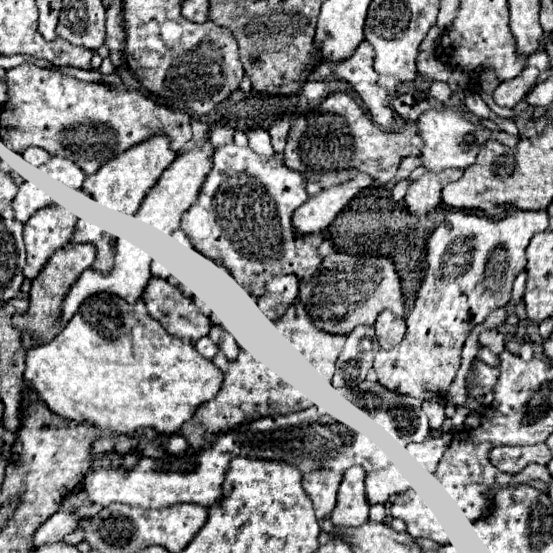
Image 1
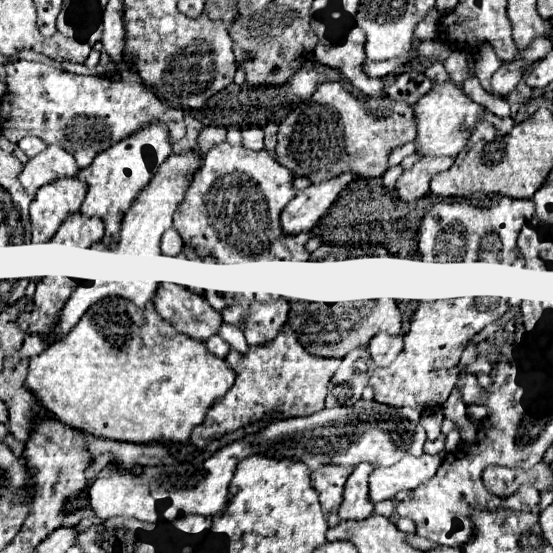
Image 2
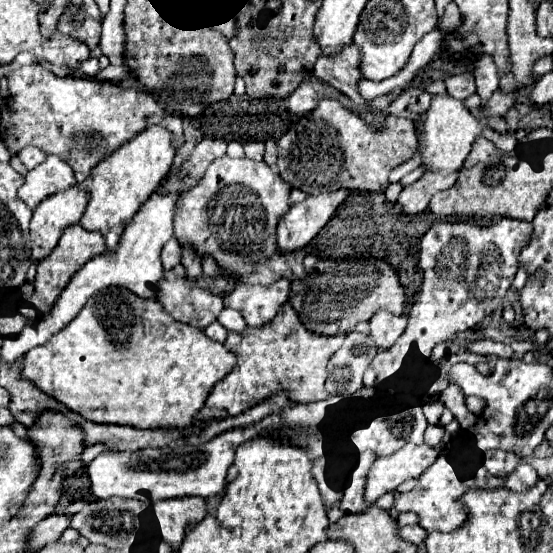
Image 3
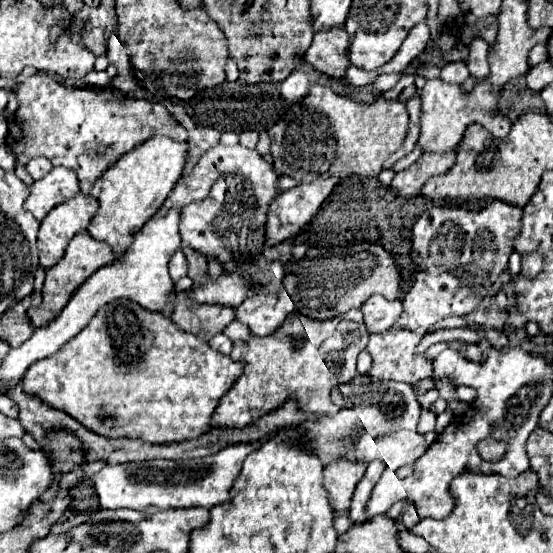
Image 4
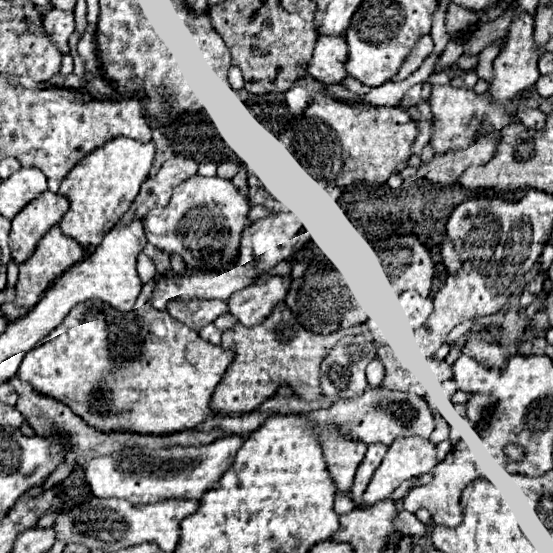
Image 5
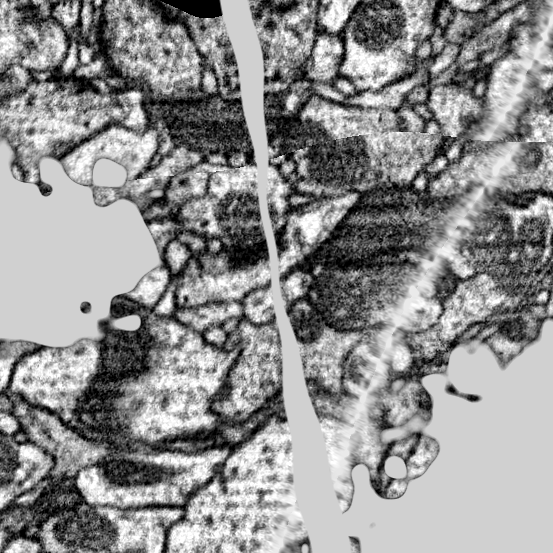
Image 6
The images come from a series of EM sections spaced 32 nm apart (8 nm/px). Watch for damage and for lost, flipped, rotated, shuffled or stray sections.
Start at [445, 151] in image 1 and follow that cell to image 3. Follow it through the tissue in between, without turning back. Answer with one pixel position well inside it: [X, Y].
[449, 131]

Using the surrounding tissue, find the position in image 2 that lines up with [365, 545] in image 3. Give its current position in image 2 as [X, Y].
[365, 548]

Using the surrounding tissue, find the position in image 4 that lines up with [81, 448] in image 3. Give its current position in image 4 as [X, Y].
[88, 460]

